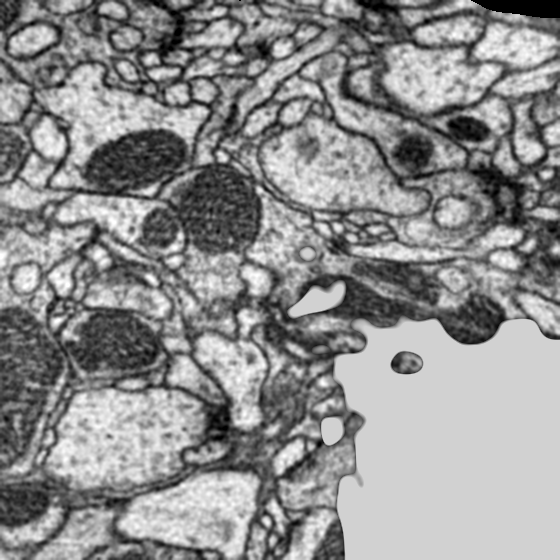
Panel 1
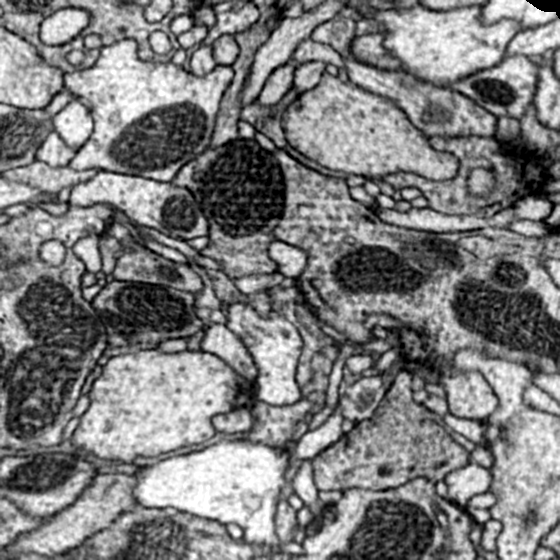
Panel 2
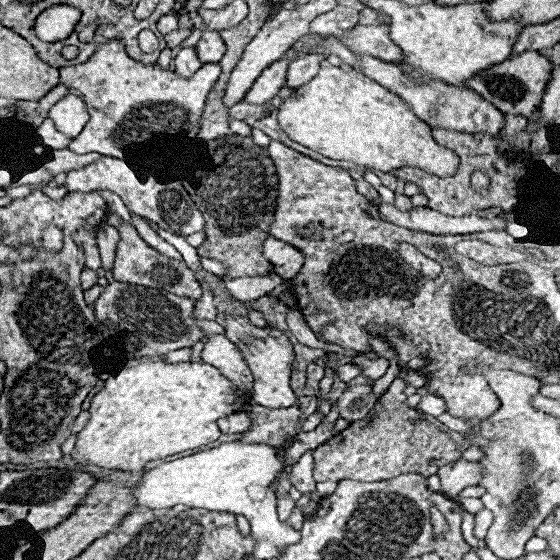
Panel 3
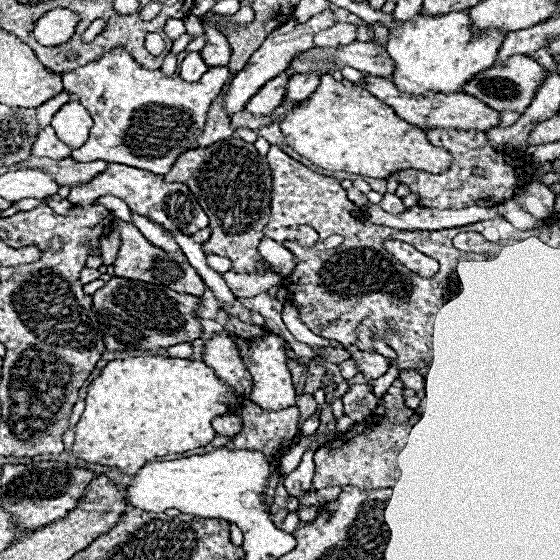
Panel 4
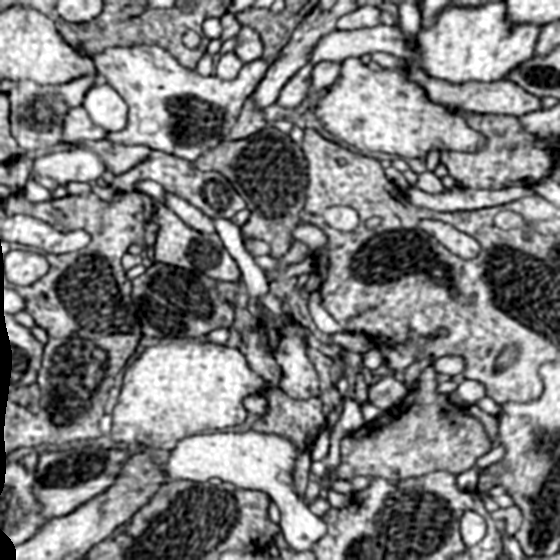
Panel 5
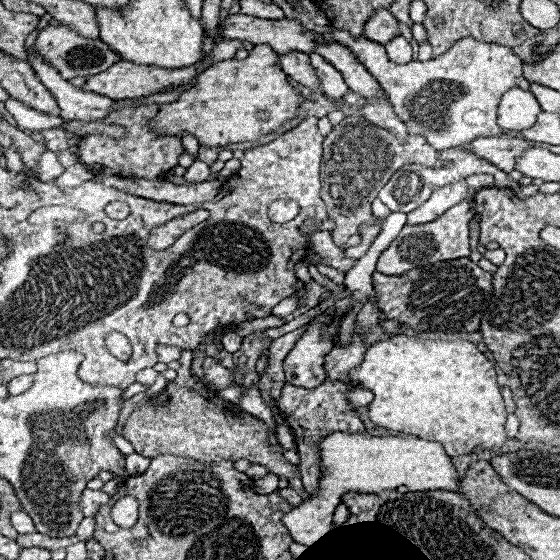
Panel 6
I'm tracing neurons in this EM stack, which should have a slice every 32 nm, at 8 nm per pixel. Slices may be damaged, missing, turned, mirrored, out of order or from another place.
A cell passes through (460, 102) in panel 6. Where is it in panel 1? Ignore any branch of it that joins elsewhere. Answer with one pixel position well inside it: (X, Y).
(124, 141)

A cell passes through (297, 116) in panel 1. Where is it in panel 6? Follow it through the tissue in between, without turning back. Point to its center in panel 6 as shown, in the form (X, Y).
(296, 66)

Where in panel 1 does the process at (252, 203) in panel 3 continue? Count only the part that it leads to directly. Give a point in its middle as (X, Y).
(220, 211)

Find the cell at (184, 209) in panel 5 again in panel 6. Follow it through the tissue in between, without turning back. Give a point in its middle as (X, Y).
(430, 210)

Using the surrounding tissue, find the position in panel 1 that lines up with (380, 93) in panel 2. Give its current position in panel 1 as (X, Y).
(360, 132)

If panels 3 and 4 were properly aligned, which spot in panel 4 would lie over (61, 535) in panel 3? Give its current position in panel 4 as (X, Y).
(67, 530)

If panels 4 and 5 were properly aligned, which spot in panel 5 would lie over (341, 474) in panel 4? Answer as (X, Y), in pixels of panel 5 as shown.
(368, 464)

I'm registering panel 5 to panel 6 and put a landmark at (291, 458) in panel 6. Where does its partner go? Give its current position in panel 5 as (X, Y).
(316, 469)

